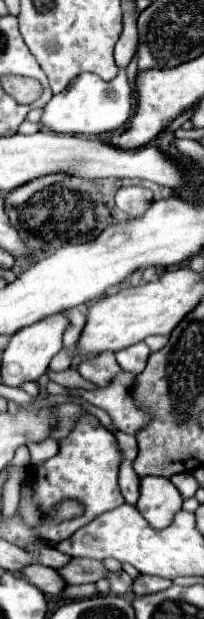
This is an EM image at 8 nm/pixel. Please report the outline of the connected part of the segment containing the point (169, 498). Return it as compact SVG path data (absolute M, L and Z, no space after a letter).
M145 476L139 482L139 500L137 510L153 528L165 528L171 524L171 518L181 510L179 490L163 476Z

